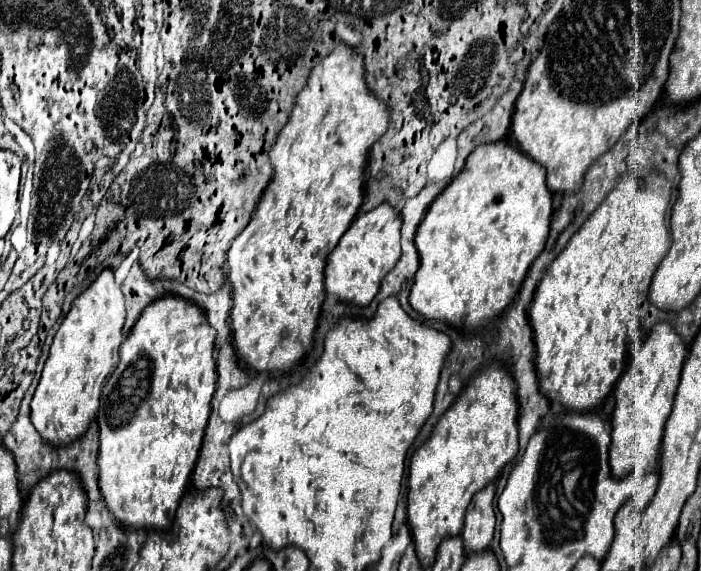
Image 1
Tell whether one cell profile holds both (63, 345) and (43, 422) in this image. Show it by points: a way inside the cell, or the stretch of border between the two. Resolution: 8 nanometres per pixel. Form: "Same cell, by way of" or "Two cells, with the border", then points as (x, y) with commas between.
Same cell, by way of (71, 381), (42, 418)

